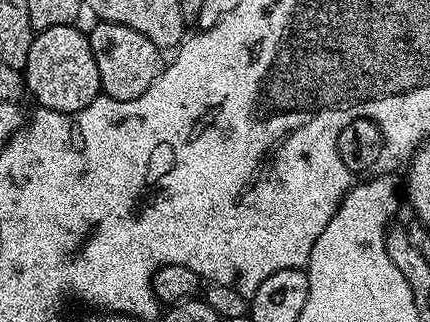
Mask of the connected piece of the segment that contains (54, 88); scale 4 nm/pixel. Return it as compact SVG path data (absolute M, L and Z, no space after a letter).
M75 25L38 30L31 38L29 59L21 72L26 92L35 96L34 104L58 113L81 111L101 93L97 59L93 59L87 33Z

